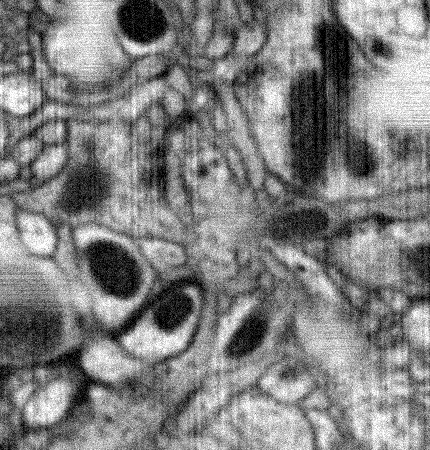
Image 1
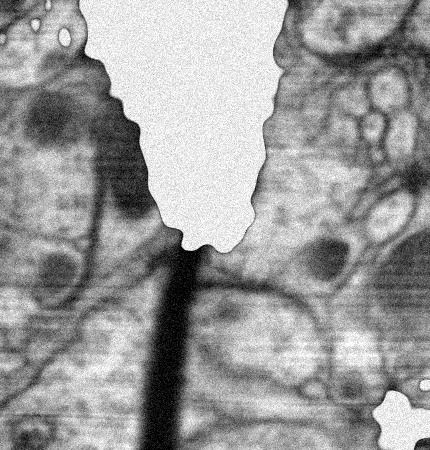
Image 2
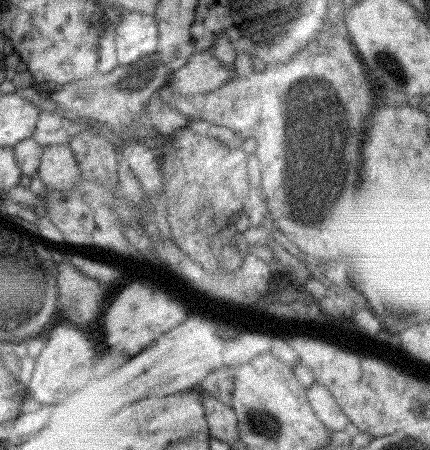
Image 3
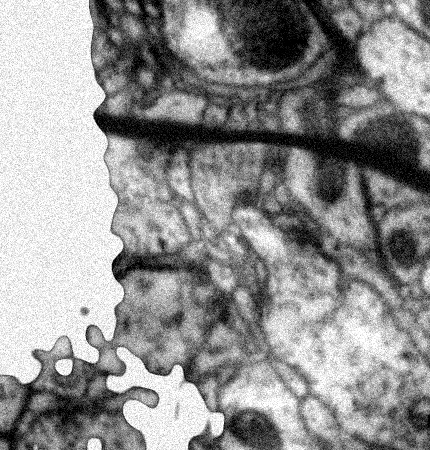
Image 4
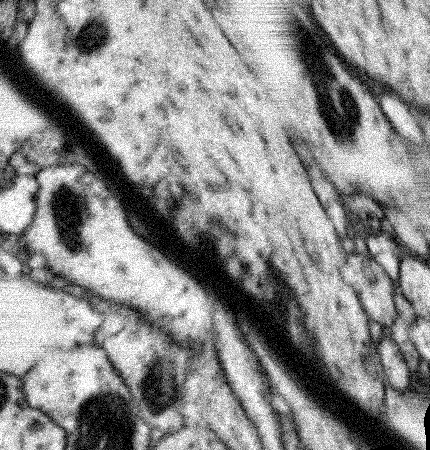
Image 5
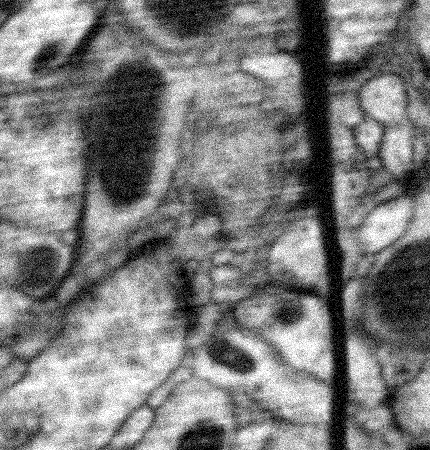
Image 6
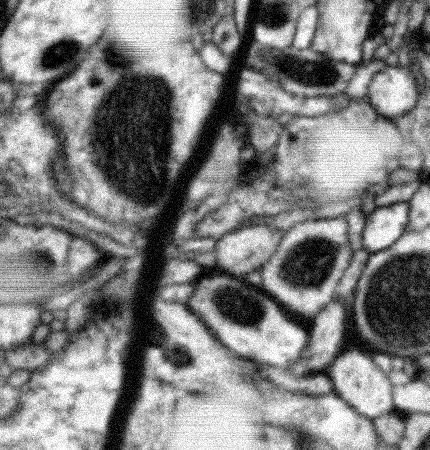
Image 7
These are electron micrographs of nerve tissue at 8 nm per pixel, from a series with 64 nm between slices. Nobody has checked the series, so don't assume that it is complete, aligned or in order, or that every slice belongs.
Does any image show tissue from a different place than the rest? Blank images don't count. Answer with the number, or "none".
5

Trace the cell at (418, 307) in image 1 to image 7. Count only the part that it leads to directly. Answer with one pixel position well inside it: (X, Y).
(10, 325)

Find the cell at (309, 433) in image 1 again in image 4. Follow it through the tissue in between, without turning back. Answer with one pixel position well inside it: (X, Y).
(262, 427)

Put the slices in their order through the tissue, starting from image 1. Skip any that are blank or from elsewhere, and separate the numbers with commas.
1, 7, 3, 6, 2, 4

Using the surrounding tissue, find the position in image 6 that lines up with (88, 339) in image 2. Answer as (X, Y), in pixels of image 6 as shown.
(70, 332)

